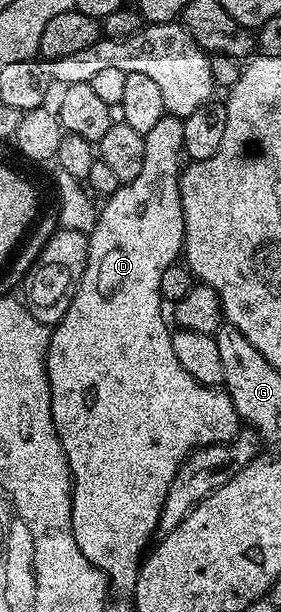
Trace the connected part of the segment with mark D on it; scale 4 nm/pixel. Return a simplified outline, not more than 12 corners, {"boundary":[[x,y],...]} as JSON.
{"boundary":[[184,120],[144,135],[51,328],[72,532],[139,568],[197,447],[242,430],[174,357]]}

